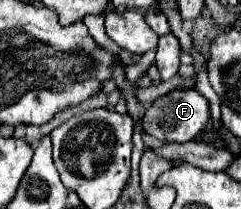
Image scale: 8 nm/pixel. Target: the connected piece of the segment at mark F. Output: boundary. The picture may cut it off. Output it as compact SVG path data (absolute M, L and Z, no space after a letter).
M174 90L146 108L144 114L144 132L154 136L160 142L190 142L196 134L200 134L210 122L210 102L196 90Z

